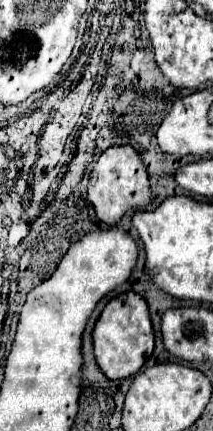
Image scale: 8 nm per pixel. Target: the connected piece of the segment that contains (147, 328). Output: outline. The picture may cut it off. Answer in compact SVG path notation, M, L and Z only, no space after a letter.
M124 292L112 298L94 326L94 354L96 362L110 380L130 378L154 352L154 330L146 300L136 292Z

